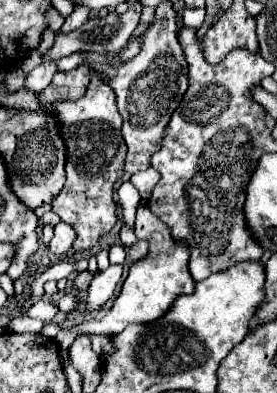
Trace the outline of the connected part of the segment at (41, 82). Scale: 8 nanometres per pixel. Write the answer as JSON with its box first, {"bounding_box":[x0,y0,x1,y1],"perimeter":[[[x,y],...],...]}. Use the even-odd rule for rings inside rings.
{"bounding_box":[26,60,58,92],"perimeter":[[[50,60],[50,62],[44,62],[44,64],[40,64],[38,68],[34,68],[28,76],[26,76],[26,88],[28,90],[32,90],[32,92],[42,92],[48,84],[50,84],[50,80],[52,80],[52,76],[58,72],[58,68],[56,68],[56,62],[54,60]]]}

